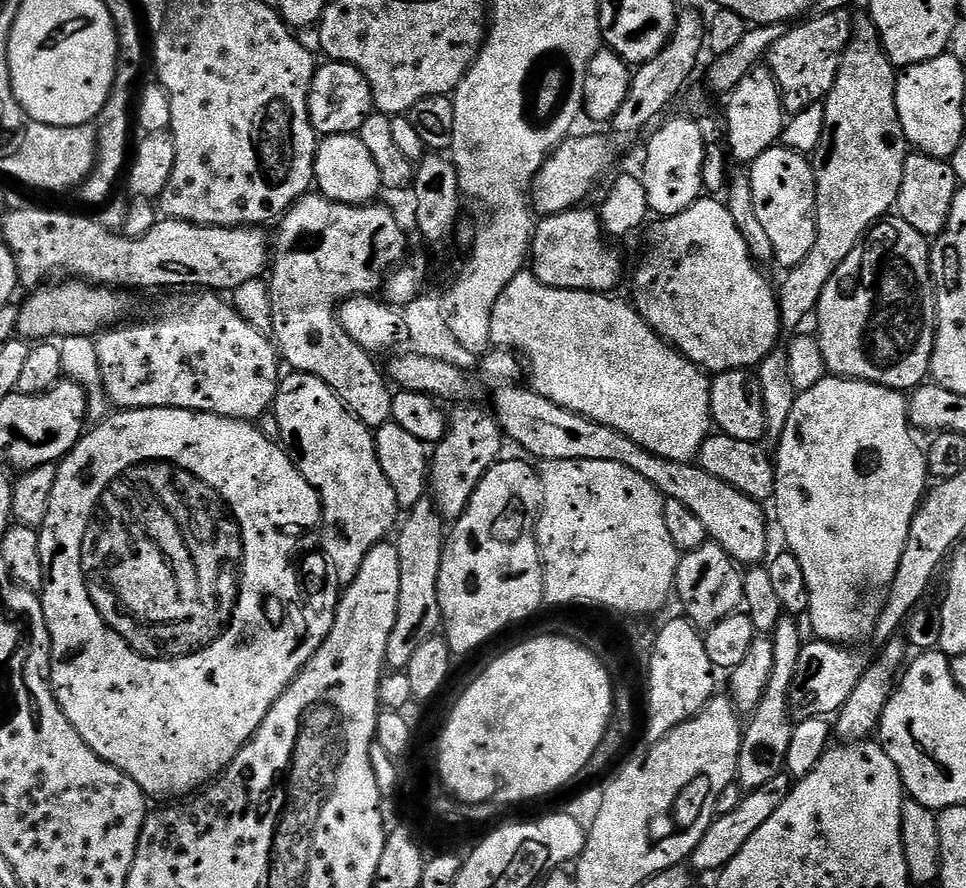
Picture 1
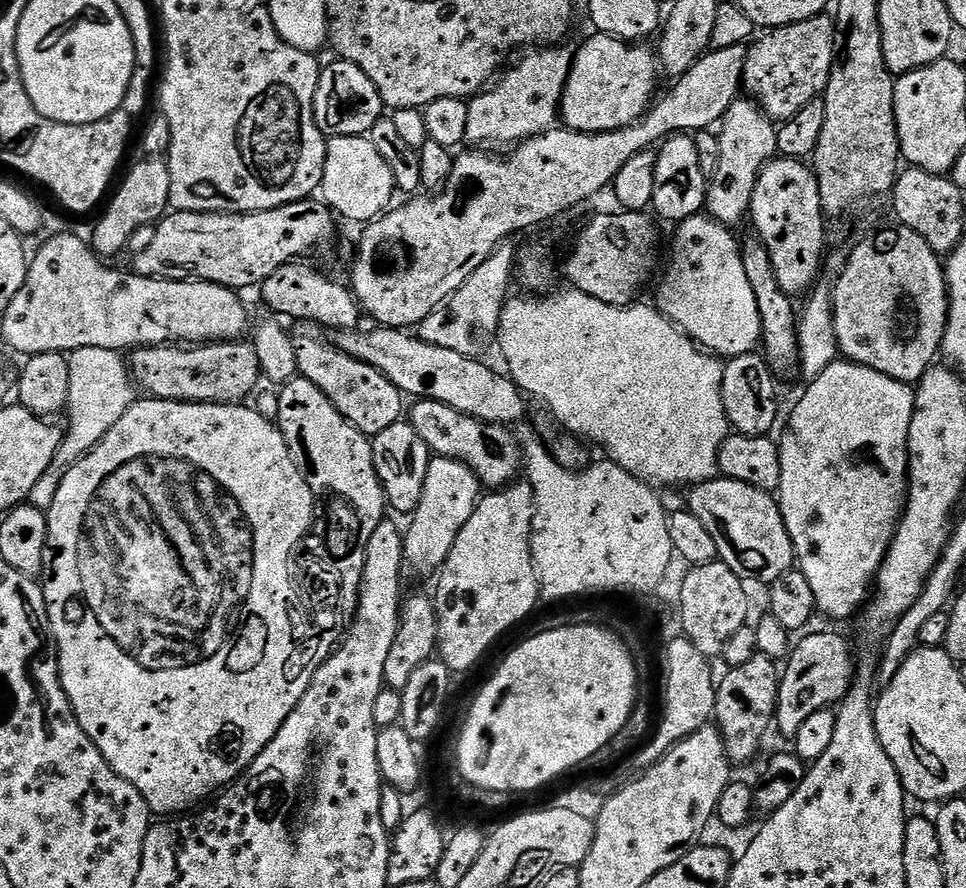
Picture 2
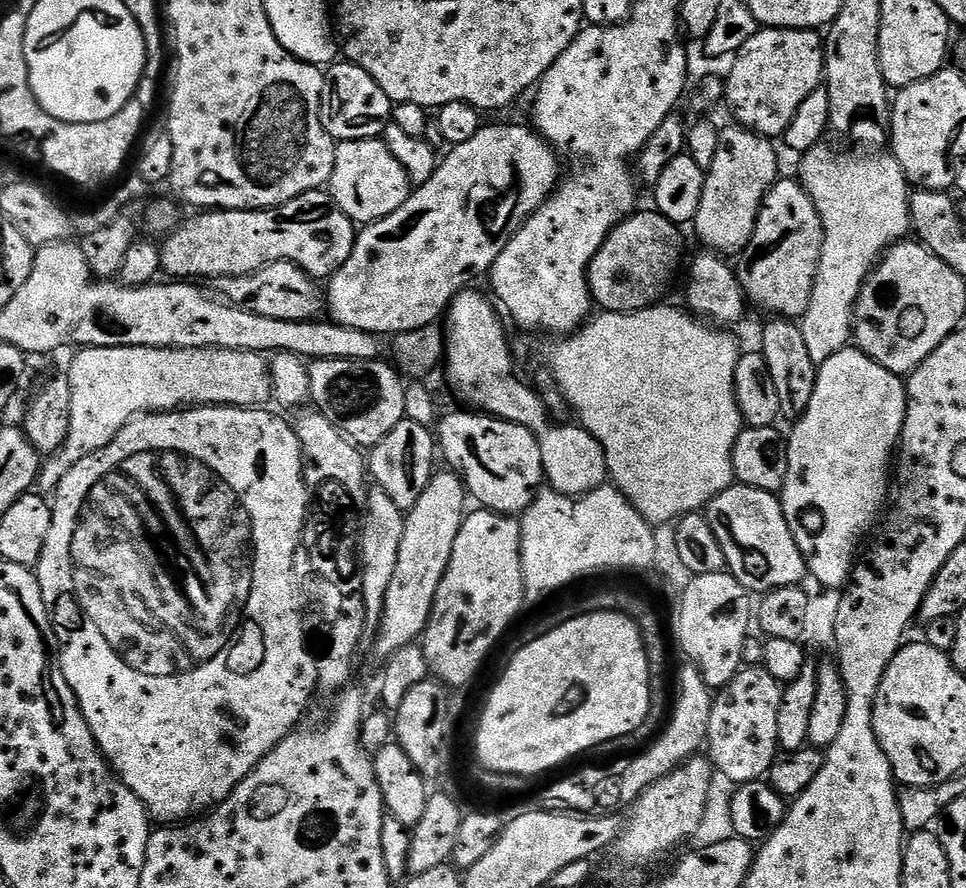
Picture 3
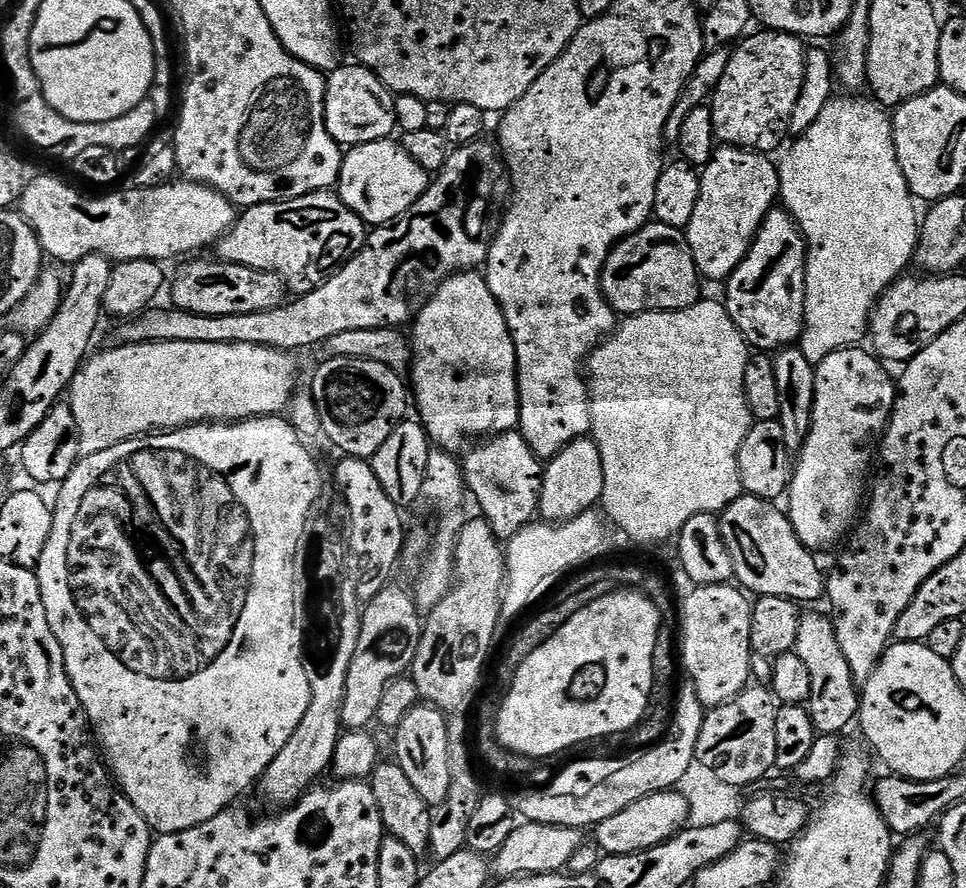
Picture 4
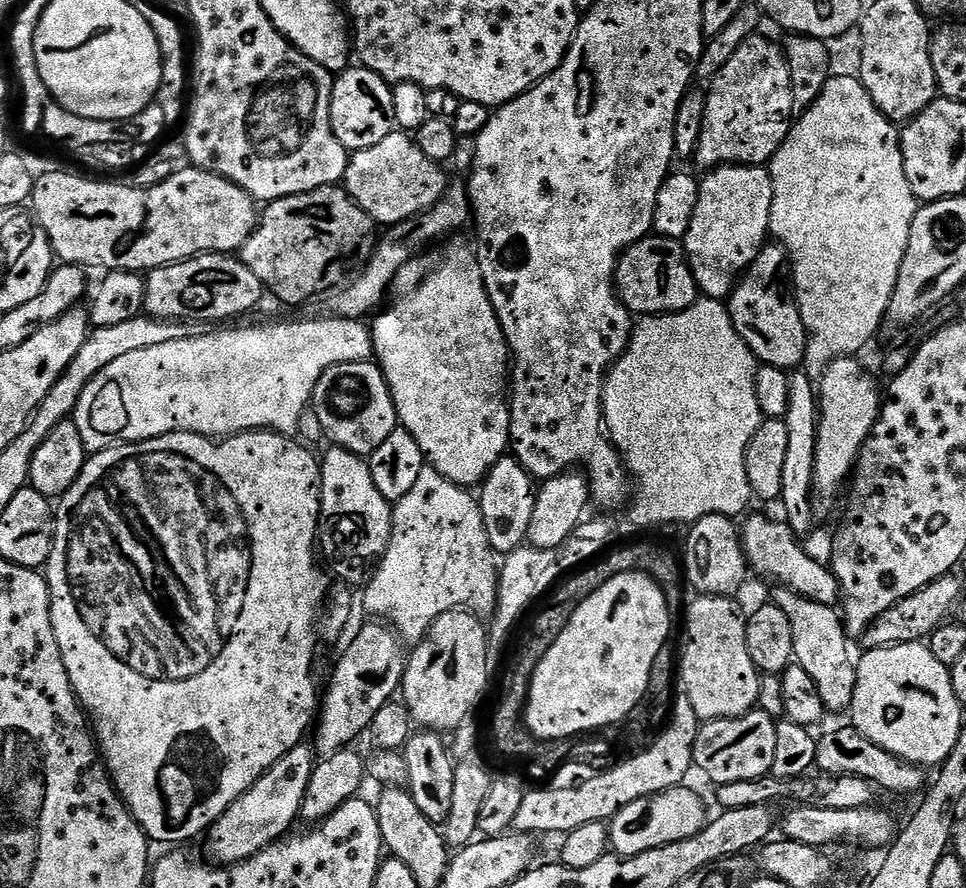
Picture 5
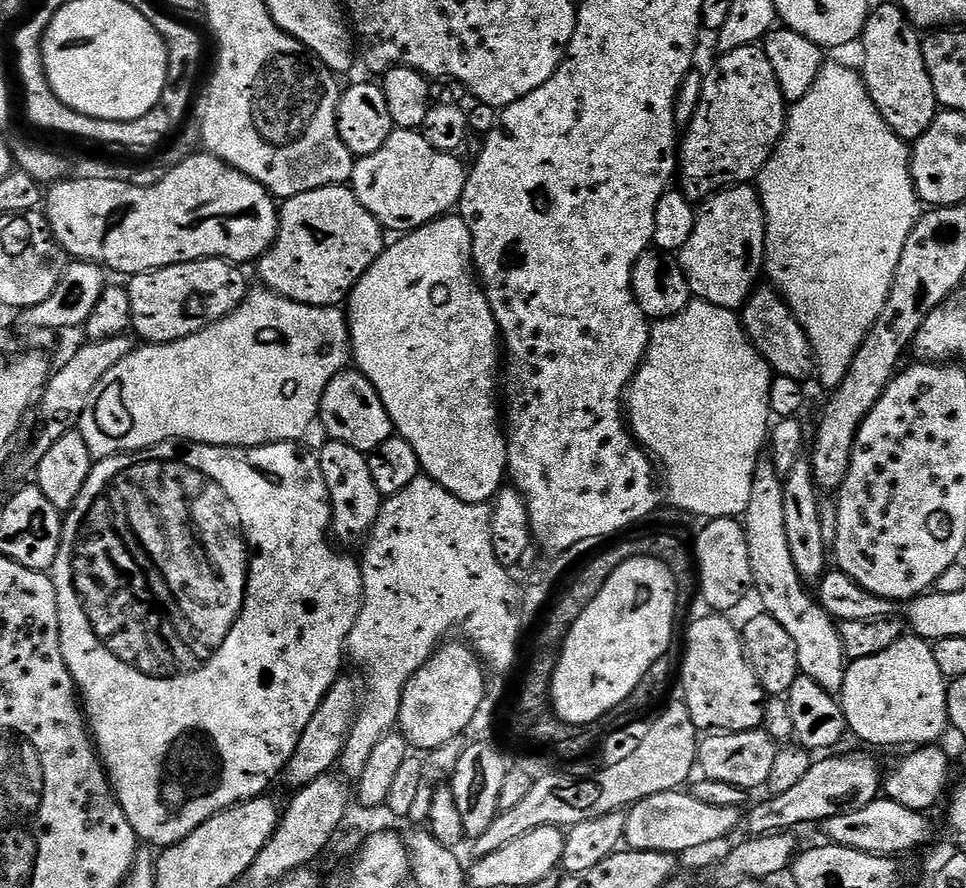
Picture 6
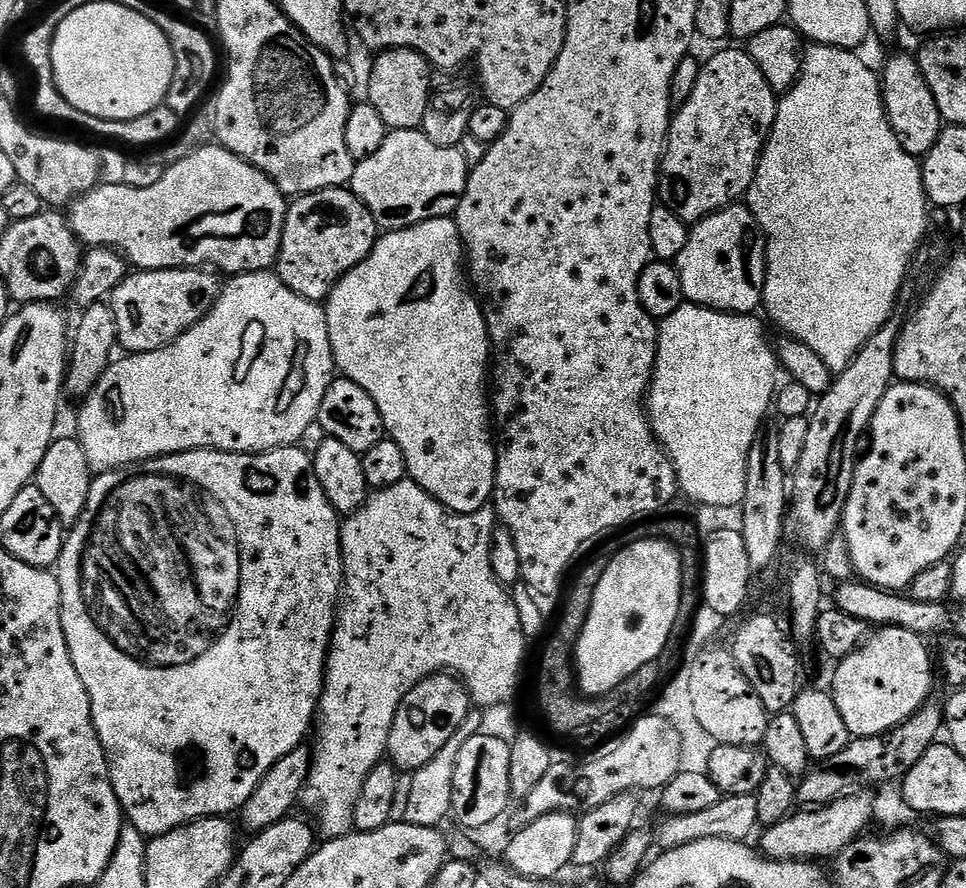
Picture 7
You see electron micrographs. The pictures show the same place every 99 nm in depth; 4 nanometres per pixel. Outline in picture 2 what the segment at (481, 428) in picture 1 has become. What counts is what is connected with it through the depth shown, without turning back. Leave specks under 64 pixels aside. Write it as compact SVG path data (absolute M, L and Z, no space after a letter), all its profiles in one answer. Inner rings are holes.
M444 456L433 457L427 466L422 499L411 513L410 526L403 535L405 565L420 574L437 573L449 557L458 534L462 534L462 526L470 522L470 514L474 514L481 499L482 485L470 466Z

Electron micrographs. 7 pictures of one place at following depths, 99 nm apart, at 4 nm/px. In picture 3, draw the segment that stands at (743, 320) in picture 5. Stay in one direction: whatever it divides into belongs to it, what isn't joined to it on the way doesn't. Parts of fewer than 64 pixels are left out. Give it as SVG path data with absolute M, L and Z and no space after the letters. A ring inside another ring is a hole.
M777 179L776 185L764 199L754 238L738 257L738 275L744 299L749 305L761 308L772 318L799 321L810 306L810 294L818 274L824 231L822 218L799 179Z

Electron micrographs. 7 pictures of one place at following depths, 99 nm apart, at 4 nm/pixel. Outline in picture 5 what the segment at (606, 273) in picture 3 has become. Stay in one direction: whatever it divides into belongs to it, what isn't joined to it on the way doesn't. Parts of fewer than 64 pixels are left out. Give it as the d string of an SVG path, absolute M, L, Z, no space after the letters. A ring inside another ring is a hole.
M649 234L642 237L636 244L631 244L625 252L620 253L620 261L616 263L616 295L624 303L625 308L637 317L663 316L669 312L681 312L696 303L698 289L696 279L688 265L684 254L684 245L674 238L666 238Z

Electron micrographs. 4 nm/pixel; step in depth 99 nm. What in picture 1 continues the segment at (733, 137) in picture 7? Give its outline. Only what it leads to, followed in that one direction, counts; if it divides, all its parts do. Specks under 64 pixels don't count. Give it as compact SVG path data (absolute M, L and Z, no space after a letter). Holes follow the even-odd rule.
M847 11L813 15L813 20L805 19L800 22L805 24L797 23L789 27L788 32L782 34L782 38L778 38L778 42L774 42L768 51L766 66L772 71L772 76L784 95L784 106L789 113L800 112L806 106L821 103L834 86L838 78L838 66L854 27L854 20L848 15Z

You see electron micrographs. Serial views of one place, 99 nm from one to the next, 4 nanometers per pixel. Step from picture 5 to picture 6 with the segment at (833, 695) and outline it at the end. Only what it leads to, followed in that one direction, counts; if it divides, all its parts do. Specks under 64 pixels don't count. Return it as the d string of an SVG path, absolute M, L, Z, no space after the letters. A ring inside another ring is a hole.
M761 458L754 470L754 486L750 486L750 502L742 517L746 546L750 550L752 588L760 595L760 604L765 613L790 634L794 650L798 650L798 666L803 675L814 678L822 690L839 693L844 685L846 657L837 621L812 596L794 570L794 558L790 558L790 545L786 542L786 514L782 511L784 481L771 459Z

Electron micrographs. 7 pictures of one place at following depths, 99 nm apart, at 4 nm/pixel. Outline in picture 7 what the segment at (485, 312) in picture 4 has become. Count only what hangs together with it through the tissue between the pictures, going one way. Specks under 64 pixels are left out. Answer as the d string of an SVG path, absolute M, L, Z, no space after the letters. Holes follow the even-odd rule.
M452 216L430 218L426 222L418 222L409 228L397 232L385 231L377 239L372 252L354 270L350 270L334 286L329 294L324 313L328 319L330 330L330 346L334 354L339 375L345 380L353 380L378 406L378 414L382 414L384 431L398 446L402 446L402 455L406 457L407 479L412 480L422 490L429 492L442 507L458 514L474 514L478 510L489 507L492 491L496 485L496 446L494 424L490 419L490 341L488 339L488 323L484 321L484 309L475 295L464 289L466 284L466 253L464 243L460 241L460 231Z

